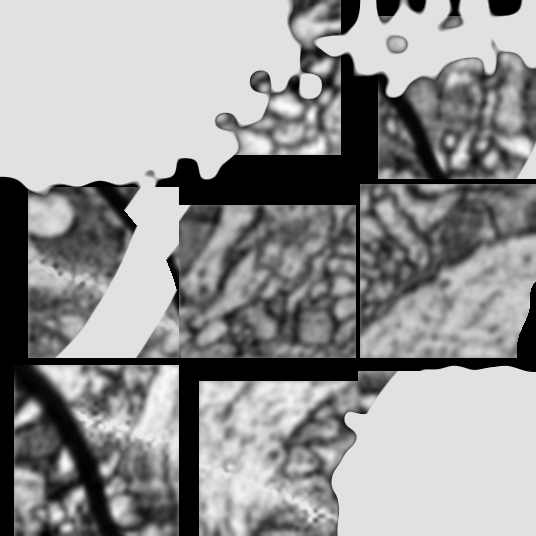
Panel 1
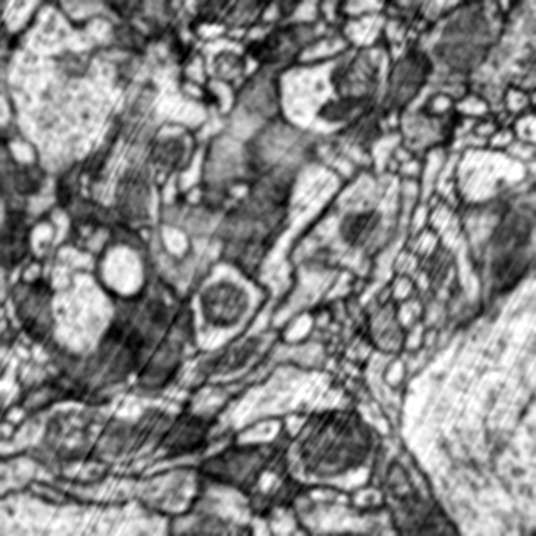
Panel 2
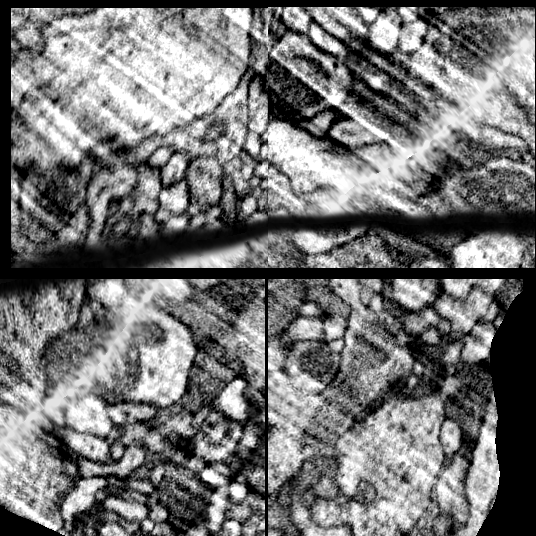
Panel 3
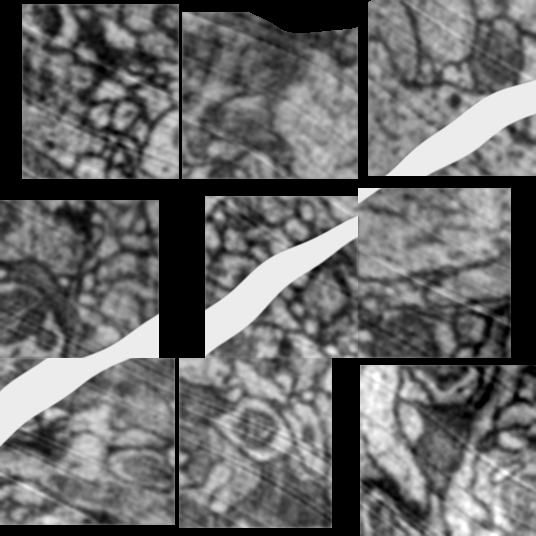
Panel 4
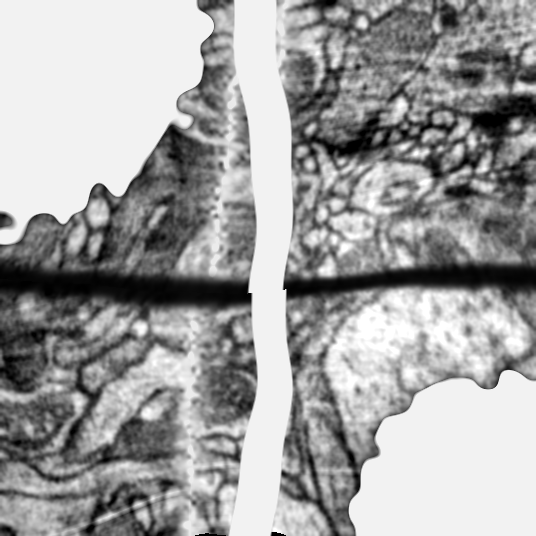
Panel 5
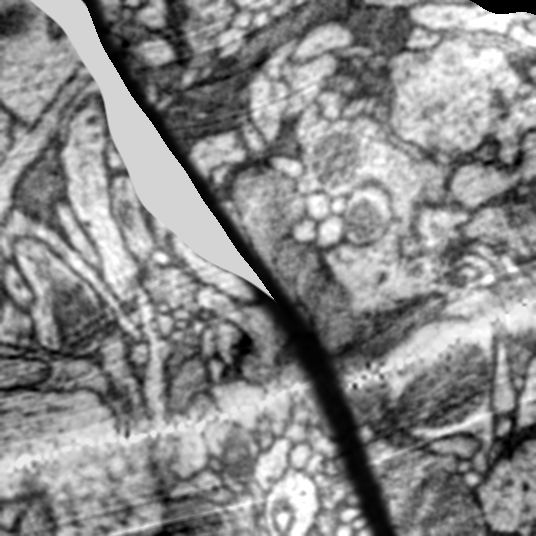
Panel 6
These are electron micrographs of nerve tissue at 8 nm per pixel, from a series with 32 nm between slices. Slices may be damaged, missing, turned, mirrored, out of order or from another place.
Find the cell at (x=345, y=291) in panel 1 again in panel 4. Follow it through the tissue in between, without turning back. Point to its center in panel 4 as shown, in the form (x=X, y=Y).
(x=260, y=250)

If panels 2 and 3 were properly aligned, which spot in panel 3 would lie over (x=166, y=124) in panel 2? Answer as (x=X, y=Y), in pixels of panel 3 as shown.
(x=303, y=395)

